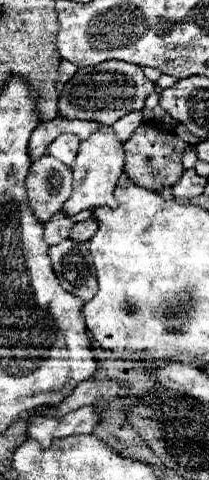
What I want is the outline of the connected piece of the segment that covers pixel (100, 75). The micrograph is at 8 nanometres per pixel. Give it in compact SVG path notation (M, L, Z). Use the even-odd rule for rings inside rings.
M109 60L97 66L87 66L63 86L59 96L59 116L67 120L95 120L99 124L115 124L121 116L141 110L145 98L155 90L155 84L145 78L143 68L119 60Z

